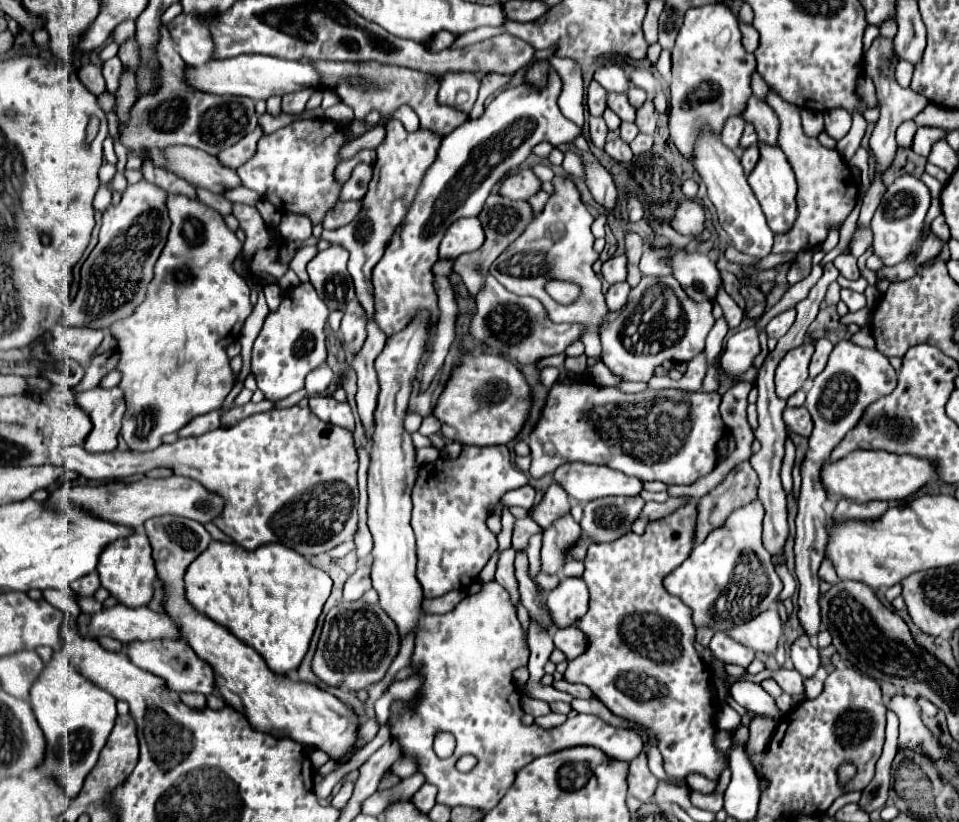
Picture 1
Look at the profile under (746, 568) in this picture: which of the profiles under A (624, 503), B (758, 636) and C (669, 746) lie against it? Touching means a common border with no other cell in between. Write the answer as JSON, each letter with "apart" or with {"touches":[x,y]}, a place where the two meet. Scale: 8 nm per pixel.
{"A":"apart","B":{"touches":[751,618]},"C":{"touches":[678,596]}}

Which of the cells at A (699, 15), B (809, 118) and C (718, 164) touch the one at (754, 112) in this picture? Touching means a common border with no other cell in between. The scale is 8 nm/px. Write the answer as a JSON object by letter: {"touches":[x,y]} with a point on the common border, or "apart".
{"A":{"touches":[745,106]},"B":"apart","C":"apart"}

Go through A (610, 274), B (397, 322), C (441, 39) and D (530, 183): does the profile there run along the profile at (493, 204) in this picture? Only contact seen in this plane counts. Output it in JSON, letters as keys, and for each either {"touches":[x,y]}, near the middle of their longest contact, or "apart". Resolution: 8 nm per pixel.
{"A":"apart","B":{"touches":[484,203]},"C":"apart","D":{"touches":[511,198]}}

